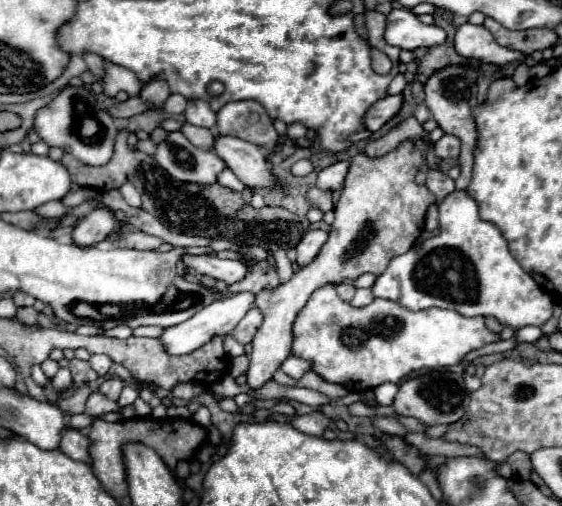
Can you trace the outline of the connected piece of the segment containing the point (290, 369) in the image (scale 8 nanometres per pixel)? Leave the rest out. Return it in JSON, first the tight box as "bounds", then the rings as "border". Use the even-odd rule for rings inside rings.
{"bounds":[282,356,310,380],"border":[[[294,356],[286,358],[282,364],[282,372],[294,380],[300,380],[308,370],[310,370],[310,362],[302,362],[302,358],[294,358]]]}

